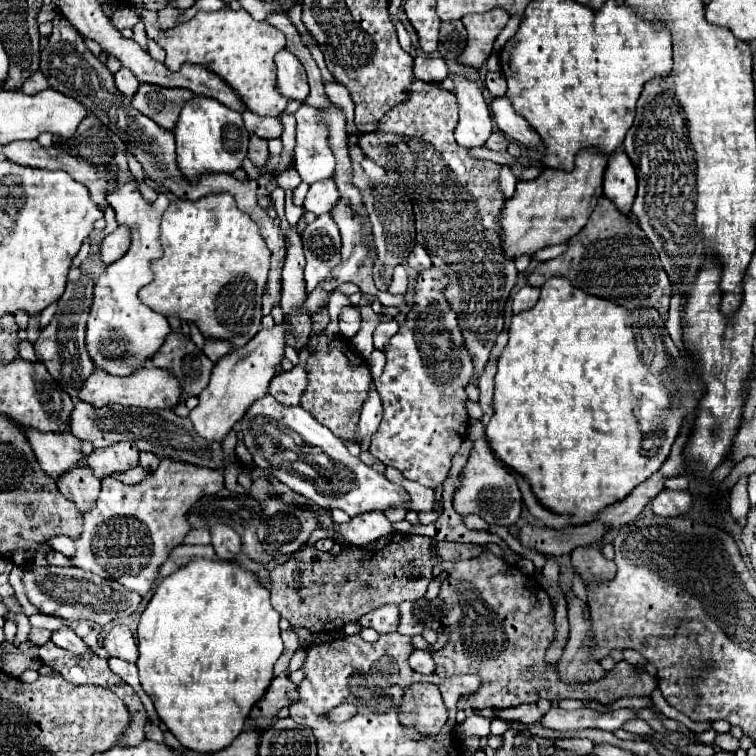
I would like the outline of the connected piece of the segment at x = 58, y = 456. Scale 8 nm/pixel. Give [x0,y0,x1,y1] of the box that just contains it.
[25,432,85,480]

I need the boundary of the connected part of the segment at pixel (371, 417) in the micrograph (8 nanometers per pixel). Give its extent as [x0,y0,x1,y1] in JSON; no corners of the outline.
[359,380,383,440]

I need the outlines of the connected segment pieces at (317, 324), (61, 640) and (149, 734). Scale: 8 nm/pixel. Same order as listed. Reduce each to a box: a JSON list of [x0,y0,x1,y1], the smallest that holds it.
[[311,308,330,332],[53,628,89,656],[144,720,164,743]]

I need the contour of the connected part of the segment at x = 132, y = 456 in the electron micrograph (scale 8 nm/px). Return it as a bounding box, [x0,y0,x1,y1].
[87,442,139,480]

